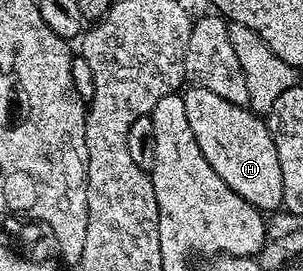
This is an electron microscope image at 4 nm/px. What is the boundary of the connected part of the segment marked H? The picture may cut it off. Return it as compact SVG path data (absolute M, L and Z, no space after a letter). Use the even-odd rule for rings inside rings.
M188 85L182 91L182 96L185 100L185 112L189 115L189 128L193 128L193 136L205 160L209 160L209 168L213 168L213 172L217 172L217 176L221 176L221 180L225 180L225 184L229 184L229 188L233 188L233 192L241 196L241 200L264 212L278 211L283 204L281 160L277 160L277 148L273 144L266 121L247 106L229 104L229 100L209 92L209 88Z

